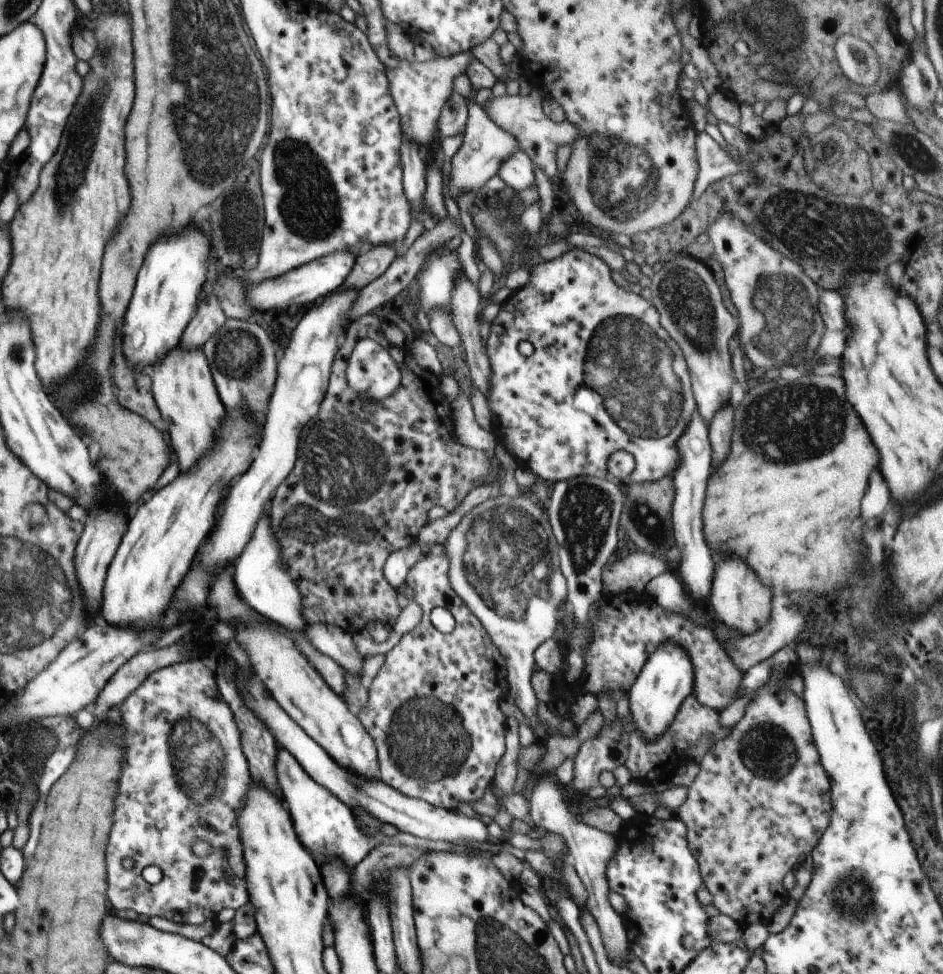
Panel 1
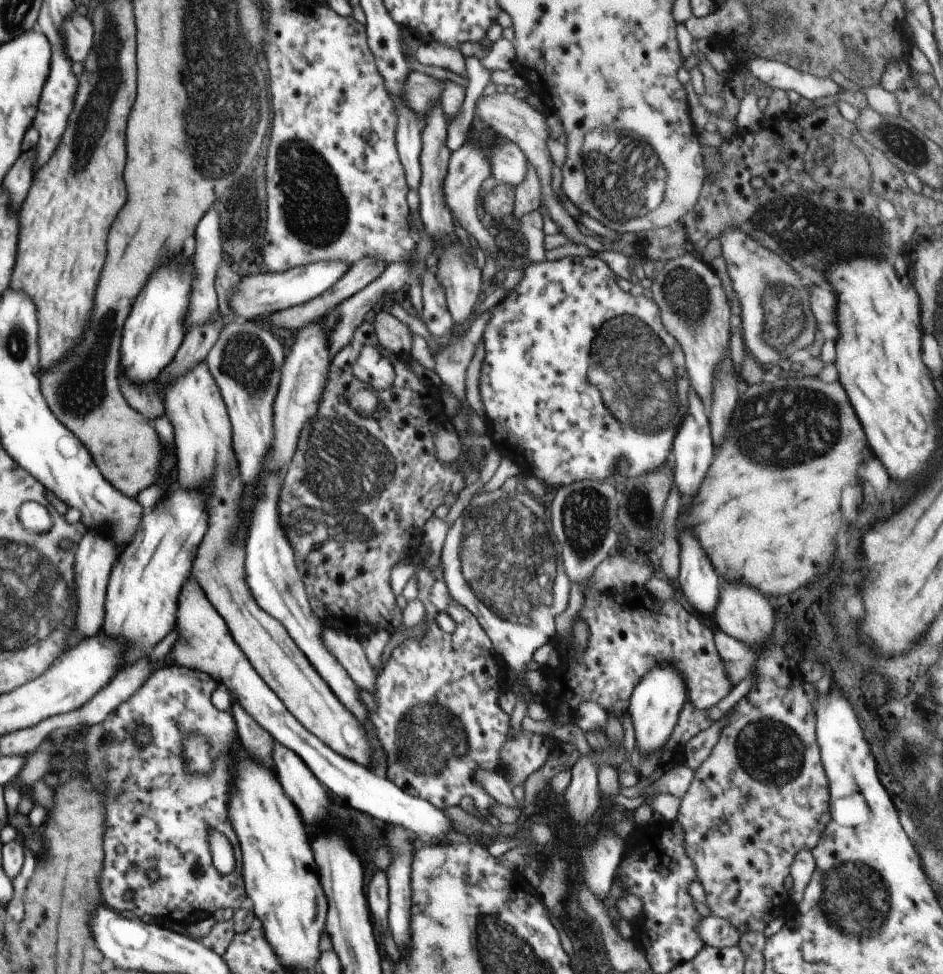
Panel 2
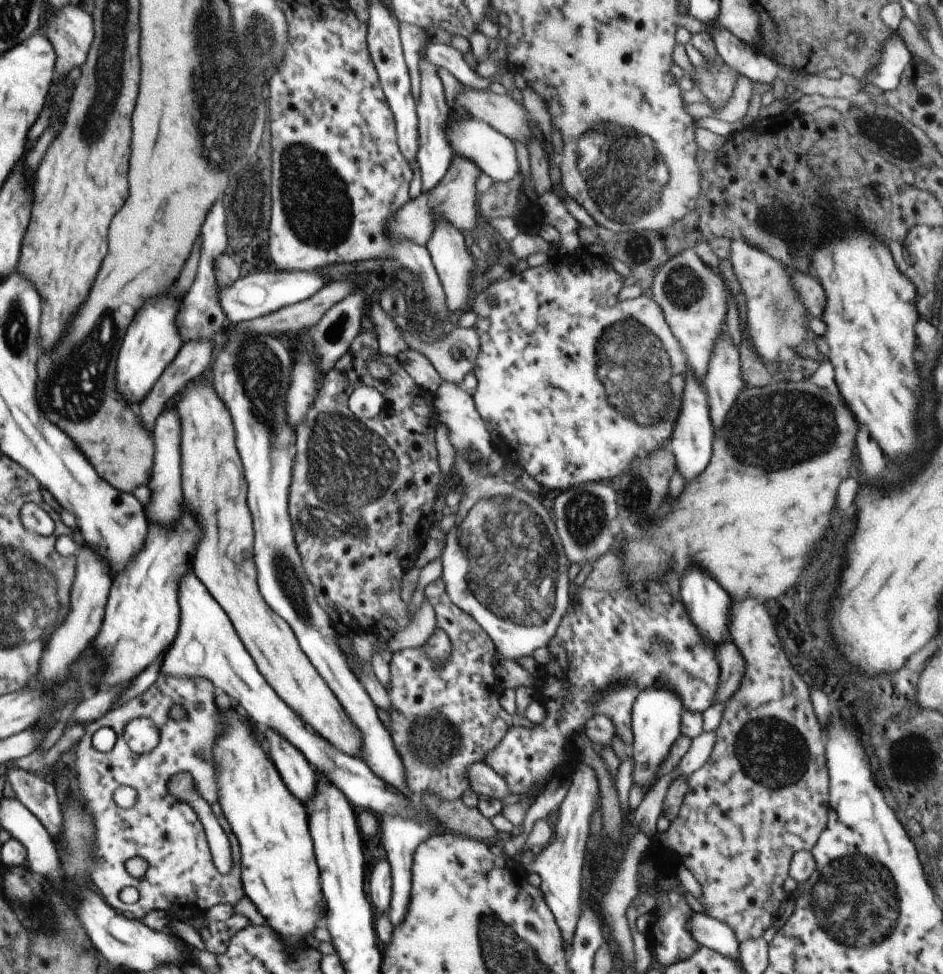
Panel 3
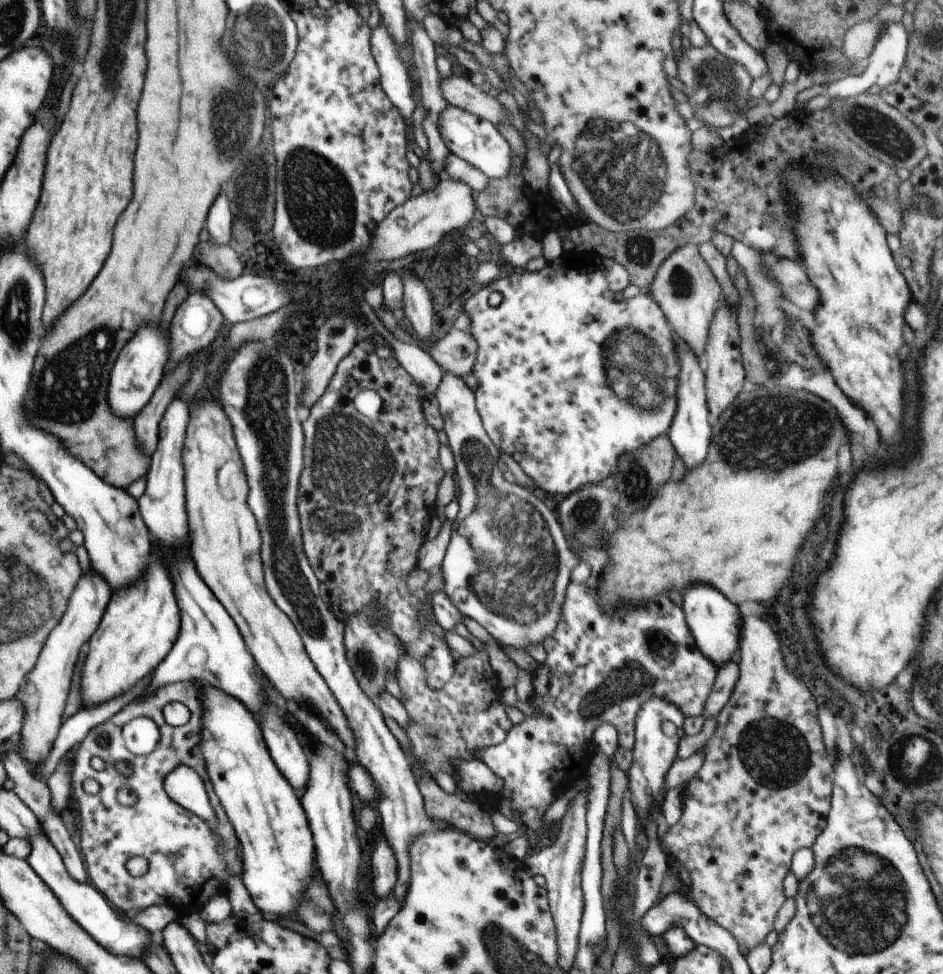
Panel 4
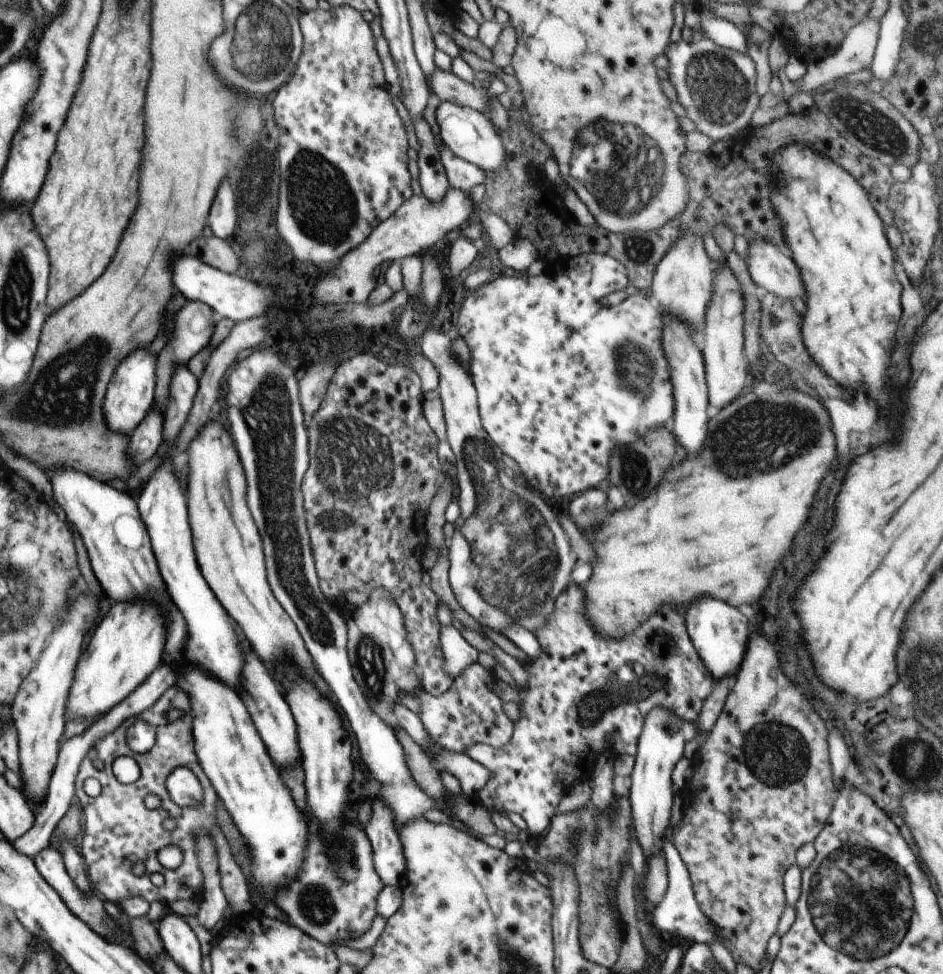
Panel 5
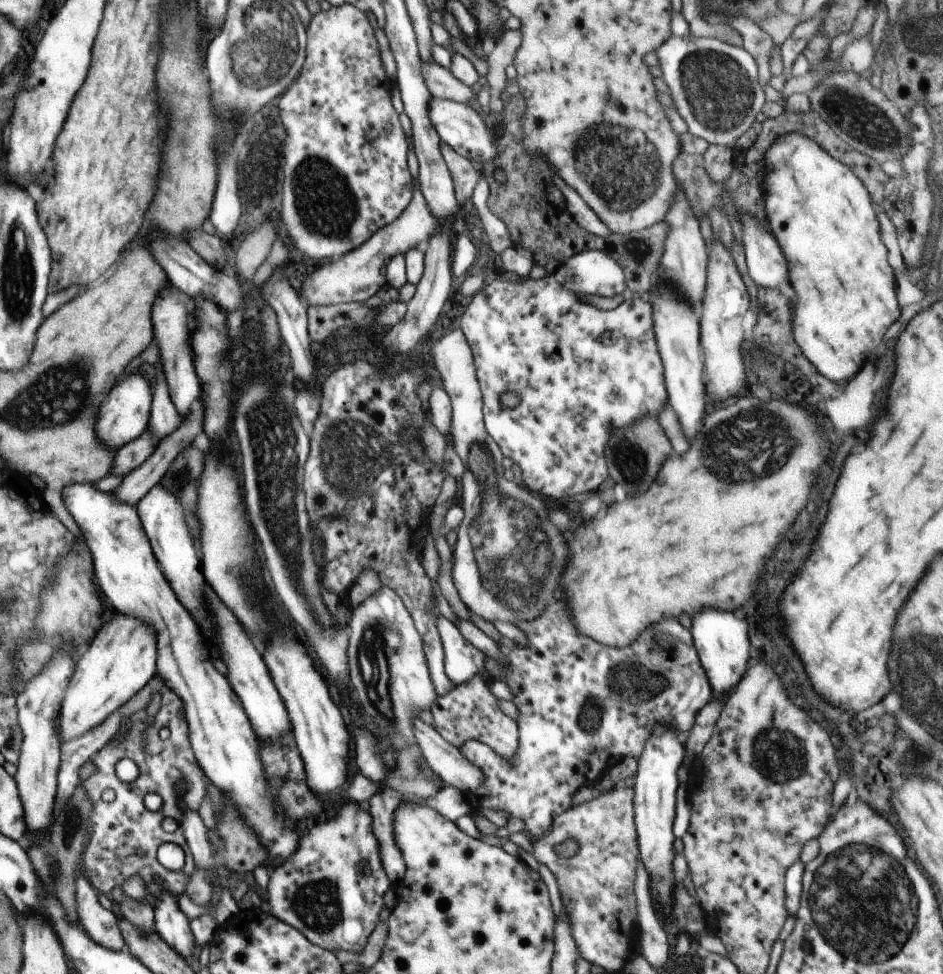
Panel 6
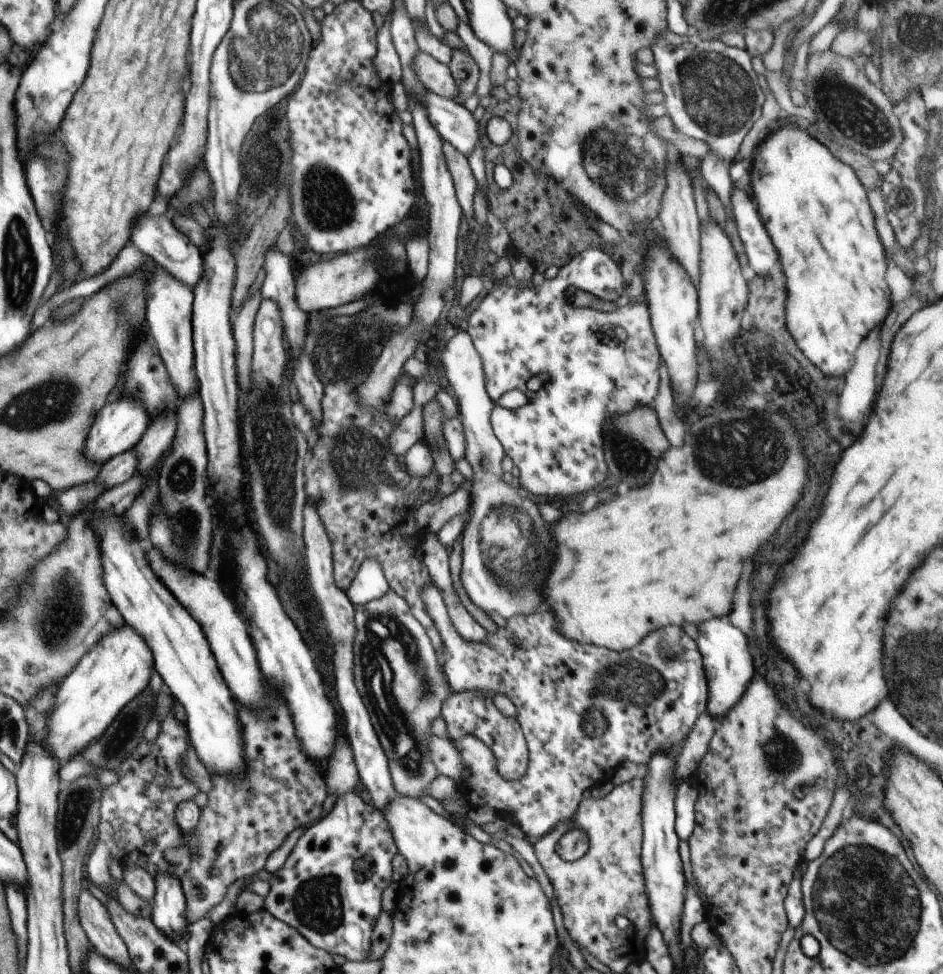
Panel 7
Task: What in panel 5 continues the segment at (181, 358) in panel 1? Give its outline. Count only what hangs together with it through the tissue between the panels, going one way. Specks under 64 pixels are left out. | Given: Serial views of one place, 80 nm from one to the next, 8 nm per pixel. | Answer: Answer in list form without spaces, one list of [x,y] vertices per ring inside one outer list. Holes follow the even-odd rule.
[[[208,421],[201,429],[200,436],[190,444],[187,453],[190,466],[188,514],[194,534],[196,560],[204,580],[226,612],[238,622],[248,644],[262,662],[274,662],[280,658],[292,660],[292,666],[303,677],[312,679],[318,691],[335,706],[327,683],[314,669],[312,657],[296,624],[271,591],[262,537],[246,506],[244,470],[230,434],[219,421]]]

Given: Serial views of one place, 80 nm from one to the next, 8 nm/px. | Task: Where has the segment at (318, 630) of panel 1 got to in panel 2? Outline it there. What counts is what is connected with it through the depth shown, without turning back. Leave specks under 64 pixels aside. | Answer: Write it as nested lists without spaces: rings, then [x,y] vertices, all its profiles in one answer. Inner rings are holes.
[[[325,628],[323,630],[323,643],[348,671],[359,688],[374,695],[377,675],[368,663],[362,642],[354,635],[346,634],[337,629]]]

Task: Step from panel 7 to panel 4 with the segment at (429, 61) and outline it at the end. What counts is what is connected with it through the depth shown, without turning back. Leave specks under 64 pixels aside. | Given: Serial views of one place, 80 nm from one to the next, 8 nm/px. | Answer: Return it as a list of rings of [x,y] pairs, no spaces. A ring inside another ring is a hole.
[[[450,75],[443,79],[441,77],[440,90],[448,105],[489,120],[494,126],[500,120],[509,122],[505,109],[496,97],[489,96],[486,88],[475,86],[469,77],[462,75]]]

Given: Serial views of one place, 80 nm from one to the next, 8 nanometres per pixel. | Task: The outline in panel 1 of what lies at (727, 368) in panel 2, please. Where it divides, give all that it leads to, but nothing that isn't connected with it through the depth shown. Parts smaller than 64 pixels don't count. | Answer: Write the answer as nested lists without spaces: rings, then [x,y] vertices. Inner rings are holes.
[[[730,397],[728,403],[723,406],[723,409],[720,409],[716,412],[715,416],[711,418],[709,422],[709,439],[712,449],[712,462],[714,469],[720,464],[723,463],[723,460],[727,457],[727,454],[730,453],[730,443],[731,443],[731,436],[733,433],[734,428],[734,421],[733,421],[733,410],[732,405],[730,403]]]

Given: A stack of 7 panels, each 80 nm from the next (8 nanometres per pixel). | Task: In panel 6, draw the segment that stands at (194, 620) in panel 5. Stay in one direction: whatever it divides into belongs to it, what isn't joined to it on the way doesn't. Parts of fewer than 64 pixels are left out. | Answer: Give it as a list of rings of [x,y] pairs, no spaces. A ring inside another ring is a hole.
[[[158,484],[152,487],[144,498],[140,499],[136,509],[140,514],[140,520],[142,520],[142,528],[144,528],[148,540],[152,544],[152,550],[156,554],[156,560],[160,562],[160,568],[162,568],[166,580],[170,580],[172,590],[176,592],[178,600],[182,600],[182,604],[192,612],[192,616],[198,624],[202,622],[202,626],[212,632],[212,622],[204,608],[204,576],[200,570],[200,560],[194,550],[194,542],[192,542],[186,522],[184,522],[184,512],[182,512],[180,502],[172,493]]]

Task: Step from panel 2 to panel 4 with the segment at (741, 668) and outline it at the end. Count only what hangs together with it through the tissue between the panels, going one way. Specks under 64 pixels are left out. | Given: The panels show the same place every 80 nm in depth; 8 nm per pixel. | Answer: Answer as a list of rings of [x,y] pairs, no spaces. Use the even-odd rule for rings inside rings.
[[[732,659],[726,664],[720,665],[715,683],[703,708],[702,716],[705,720],[707,718],[716,718],[726,702],[730,700],[730,695],[734,690],[738,676],[739,663],[737,659]]]

